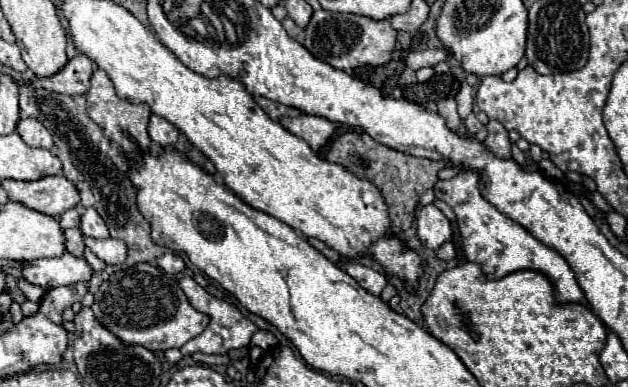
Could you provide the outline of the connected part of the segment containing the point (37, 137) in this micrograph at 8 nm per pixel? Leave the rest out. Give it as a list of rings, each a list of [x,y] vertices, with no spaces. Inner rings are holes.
[[[26,118],[26,120],[20,120],[18,122],[18,134],[22,136],[22,140],[28,144],[28,146],[34,146],[34,148],[54,148],[54,142],[52,142],[52,134],[48,128],[44,128],[38,120],[34,118]]]

